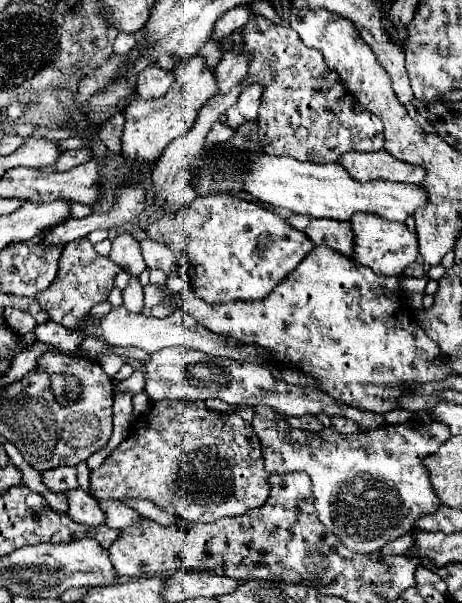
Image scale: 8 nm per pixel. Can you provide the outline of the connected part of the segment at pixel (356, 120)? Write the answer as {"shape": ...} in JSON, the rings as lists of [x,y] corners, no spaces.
{"shape":[[[251,16],[247,26],[235,30],[229,38],[223,40],[225,50],[237,52],[251,52],[253,62],[249,66],[249,78],[243,82],[243,88],[259,82],[265,86],[263,102],[259,108],[259,144],[265,154],[271,156],[291,156],[295,160],[309,160],[309,162],[339,162],[339,158],[351,150],[357,152],[375,152],[383,148],[383,122],[377,116],[371,116],[363,108],[363,104],[355,104],[355,96],[347,94],[343,84],[339,84],[339,76],[327,68],[321,52],[315,48],[307,48],[291,26],[277,26],[263,16]]]}

